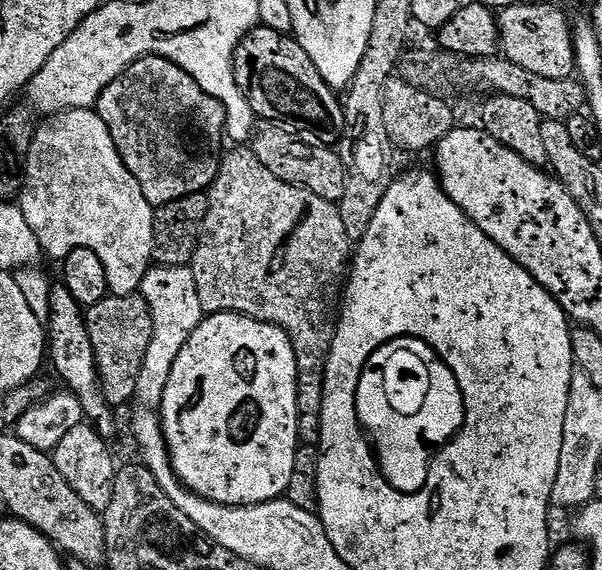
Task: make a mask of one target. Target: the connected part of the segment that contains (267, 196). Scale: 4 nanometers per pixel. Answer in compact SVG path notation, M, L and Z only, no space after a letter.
M235 146L220 159L219 173L212 182L207 192L207 217L203 223L203 231L199 233L199 245L193 254L190 262L190 270L197 282L197 298L201 298L201 306L204 313L214 314L217 312L232 312L248 316L254 320L262 320L268 324L278 324L285 330L287 337L293 342L293 354L297 358L297 378L299 379L299 439L303 444L319 443L319 415L323 409L323 387L325 386L325 374L329 354L333 346L338 318L341 314L340 306L345 290L346 276L349 270L349 263L353 256L353 242L345 231L345 222L341 219L338 203L317 198L308 188L298 188L289 182L281 182L277 174L265 170L257 159L257 154L251 152L250 147Z

